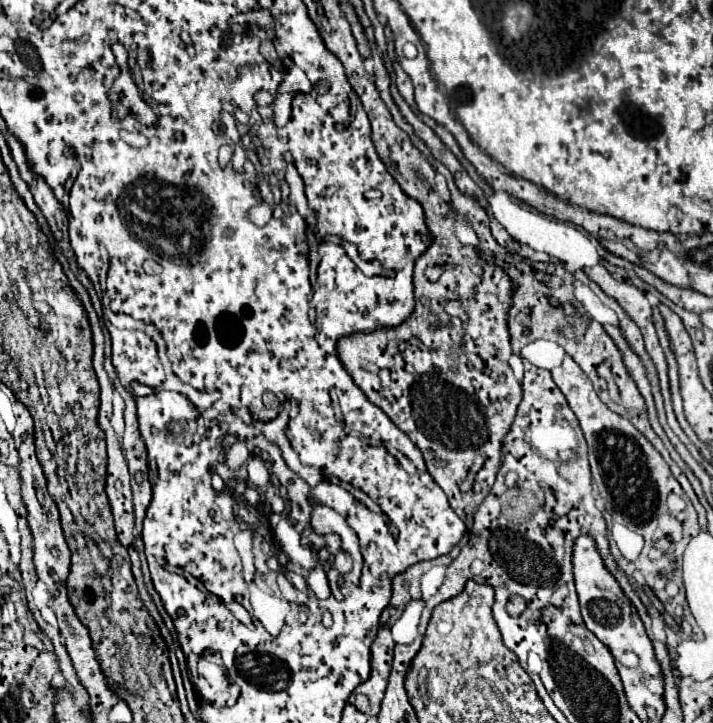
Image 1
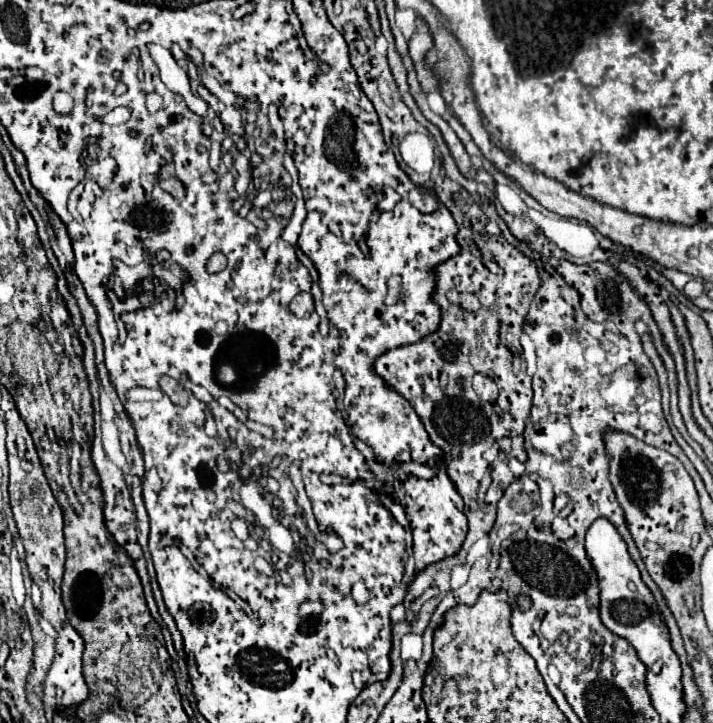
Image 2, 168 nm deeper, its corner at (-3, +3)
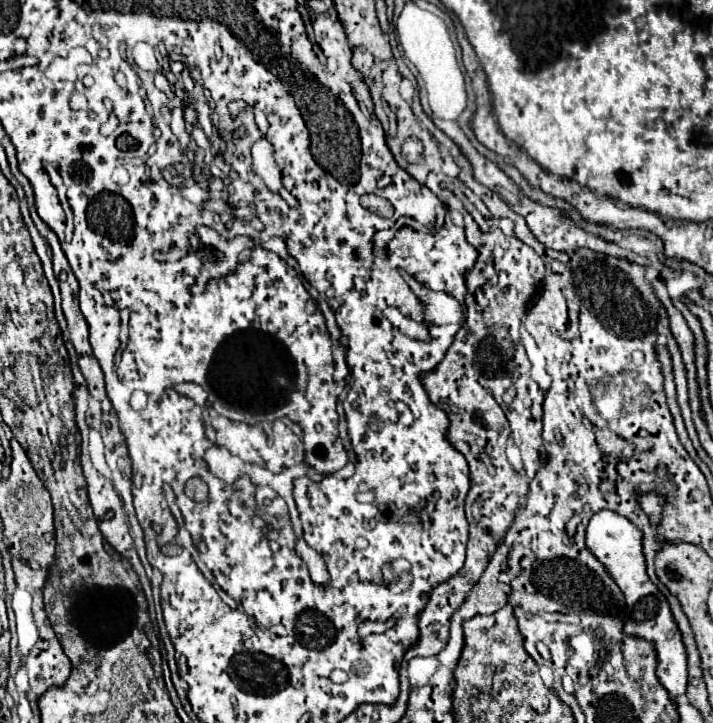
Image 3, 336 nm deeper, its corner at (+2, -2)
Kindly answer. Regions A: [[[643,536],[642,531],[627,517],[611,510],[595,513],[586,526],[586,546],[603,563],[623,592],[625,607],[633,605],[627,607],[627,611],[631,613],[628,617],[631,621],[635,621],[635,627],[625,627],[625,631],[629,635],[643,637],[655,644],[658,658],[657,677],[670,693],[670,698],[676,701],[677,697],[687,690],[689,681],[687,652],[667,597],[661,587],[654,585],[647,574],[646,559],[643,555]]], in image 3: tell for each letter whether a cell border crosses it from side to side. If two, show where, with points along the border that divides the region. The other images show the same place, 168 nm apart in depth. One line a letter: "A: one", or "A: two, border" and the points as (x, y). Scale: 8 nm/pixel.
A: one

